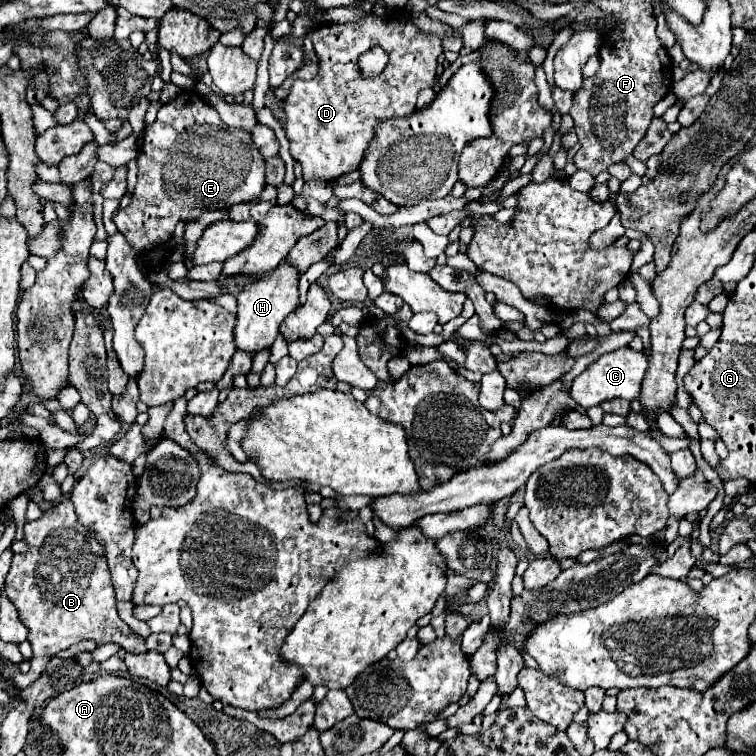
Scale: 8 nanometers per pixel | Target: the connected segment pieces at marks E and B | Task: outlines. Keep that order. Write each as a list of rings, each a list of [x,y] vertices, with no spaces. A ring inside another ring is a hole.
[[[182,91],[160,107],[156,121],[144,129],[142,149],[136,161],[138,183],[132,193],[132,201],[114,217],[114,223],[118,231],[128,239],[128,243],[140,253],[146,253],[156,245],[164,245],[172,237],[178,223],[196,221],[204,211],[218,211],[236,203],[252,201],[266,187],[264,159],[252,145],[252,135],[244,129],[232,129],[224,125],[220,115],[198,93]]]
[[[56,503],[38,521],[26,523],[24,525],[24,541],[28,543],[26,553],[14,553],[12,567],[6,575],[6,595],[16,605],[20,621],[28,627],[28,641],[32,643],[32,651],[34,651],[34,657],[30,659],[30,665],[32,665],[30,671],[26,675],[14,675],[14,685],[18,685],[18,689],[24,689],[30,683],[34,683],[46,669],[46,663],[56,653],[72,647],[74,643],[78,643],[82,639],[94,639],[98,645],[114,641],[130,653],[148,651],[144,639],[140,635],[136,635],[120,619],[118,609],[116,609],[116,599],[114,599],[114,587],[110,581],[110,571],[106,567],[104,549],[96,541],[94,533],[82,531],[82,525],[78,523],[78,517],[72,509],[72,503]],[[58,529],[72,529],[74,533],[54,533]]]

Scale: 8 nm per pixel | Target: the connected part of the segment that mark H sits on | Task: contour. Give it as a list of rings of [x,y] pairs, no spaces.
[[[280,263],[274,271],[260,275],[256,283],[246,285],[244,291],[238,295],[238,315],[234,329],[236,349],[252,355],[270,349],[274,339],[278,337],[280,323],[296,309],[298,309],[298,271],[290,265]]]

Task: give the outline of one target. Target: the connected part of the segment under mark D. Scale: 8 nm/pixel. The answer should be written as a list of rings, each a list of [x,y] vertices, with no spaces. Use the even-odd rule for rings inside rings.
[[[394,11],[390,21],[382,21],[376,15],[368,15],[366,19],[362,19],[362,23],[320,23],[308,35],[318,55],[318,75],[312,81],[294,81],[288,97],[280,101],[280,109],[284,111],[282,125],[286,137],[290,139],[290,155],[304,169],[304,181],[332,183],[340,175],[346,175],[360,167],[360,161],[364,161],[364,153],[372,143],[376,125],[380,125],[380,121],[392,117],[408,117],[408,113],[416,111],[418,93],[426,87],[432,87],[436,81],[436,59],[442,53],[442,39],[436,35],[420,33],[412,23],[410,15],[404,11]],[[372,45],[380,45],[390,55],[390,61],[380,75],[364,77],[358,67],[358,59]]]

